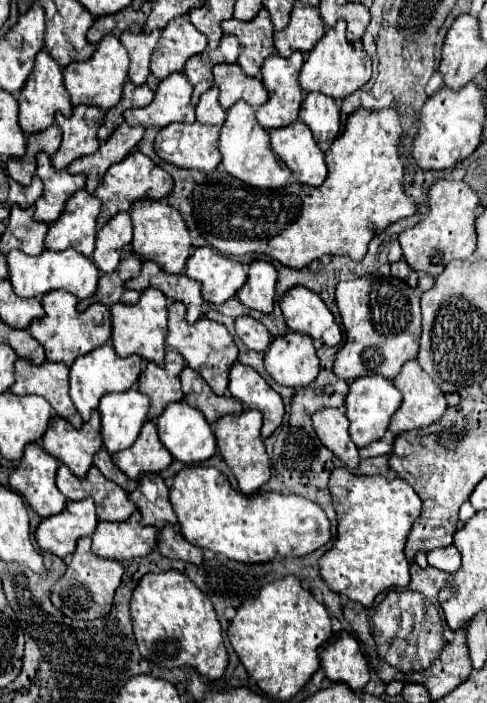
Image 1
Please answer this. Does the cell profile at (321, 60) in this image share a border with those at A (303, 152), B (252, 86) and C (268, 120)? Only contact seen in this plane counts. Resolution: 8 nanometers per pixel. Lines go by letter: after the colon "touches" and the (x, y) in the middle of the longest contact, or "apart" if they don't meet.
A: apart
B: apart
C: touches (299, 74)

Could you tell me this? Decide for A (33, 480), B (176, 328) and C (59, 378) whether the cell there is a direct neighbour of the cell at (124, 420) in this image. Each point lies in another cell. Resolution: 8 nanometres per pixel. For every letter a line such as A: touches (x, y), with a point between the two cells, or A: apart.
A: apart
B: apart
C: apart

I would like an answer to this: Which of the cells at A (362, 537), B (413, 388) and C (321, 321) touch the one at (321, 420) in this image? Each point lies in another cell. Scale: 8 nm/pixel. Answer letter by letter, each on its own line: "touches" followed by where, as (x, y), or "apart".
A: touches (348, 469)
B: apart
C: apart

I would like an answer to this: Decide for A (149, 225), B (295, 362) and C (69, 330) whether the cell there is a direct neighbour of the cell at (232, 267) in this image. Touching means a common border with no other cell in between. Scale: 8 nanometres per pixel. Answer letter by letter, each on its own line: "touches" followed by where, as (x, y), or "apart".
A: touches (187, 260)
B: apart
C: apart

